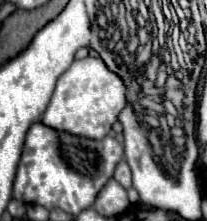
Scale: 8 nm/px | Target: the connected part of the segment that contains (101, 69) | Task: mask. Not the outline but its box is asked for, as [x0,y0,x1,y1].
[41,56,127,140]

